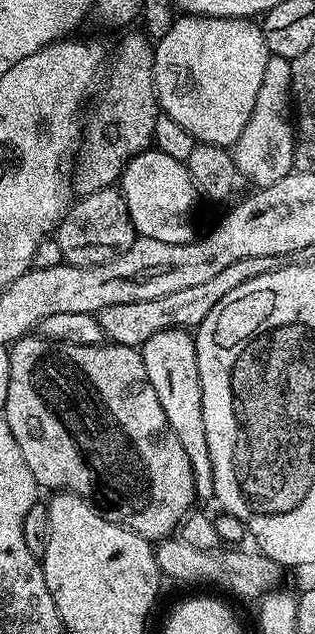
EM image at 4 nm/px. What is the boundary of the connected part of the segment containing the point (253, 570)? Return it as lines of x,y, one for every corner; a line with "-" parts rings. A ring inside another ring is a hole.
167,537
157,544
154,556
158,562
159,572
170,579
179,579
182,583
219,583
227,587
234,595
242,599
254,599
266,594
275,588
278,579
279,564
267,559
261,553
249,555
242,549
226,549
219,559
214,559
215,552
199,551
198,548
188,545
180,537

